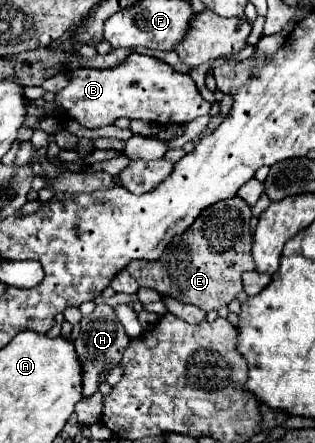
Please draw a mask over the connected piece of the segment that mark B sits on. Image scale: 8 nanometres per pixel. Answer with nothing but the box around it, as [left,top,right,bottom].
[55,54,211,128]

